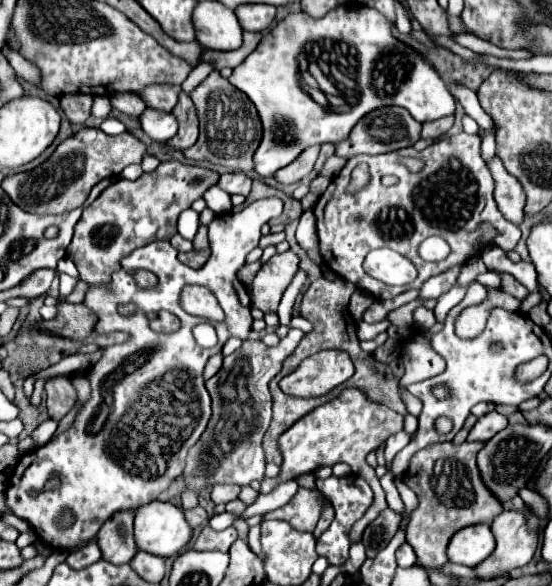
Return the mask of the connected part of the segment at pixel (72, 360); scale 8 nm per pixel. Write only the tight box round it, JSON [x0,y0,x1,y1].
[35,347,103,380]

